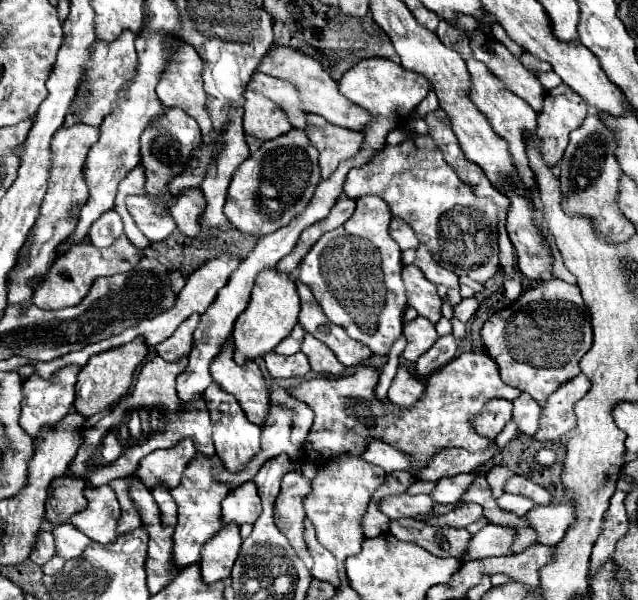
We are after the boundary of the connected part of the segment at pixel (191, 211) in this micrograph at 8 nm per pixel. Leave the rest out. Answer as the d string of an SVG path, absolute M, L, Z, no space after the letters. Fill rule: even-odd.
M181 190L175 196L169 214L173 216L177 230L189 238L201 236L201 212L205 210L205 198L199 190Z

